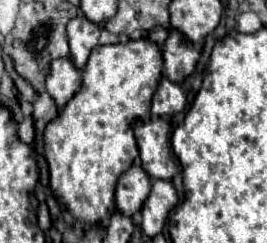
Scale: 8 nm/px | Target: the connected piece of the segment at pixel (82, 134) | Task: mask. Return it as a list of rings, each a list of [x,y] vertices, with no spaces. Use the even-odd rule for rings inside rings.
[[[140,38],[140,40],[128,40],[128,42],[118,42],[118,44],[108,44],[108,46],[96,46],[88,58],[88,64],[86,68],[82,70],[82,76],[84,76],[84,84],[80,88],[80,92],[74,94],[74,98],[62,108],[62,112],[58,114],[58,118],[54,122],[50,122],[50,126],[46,128],[46,134],[44,134],[44,154],[46,154],[46,160],[48,160],[48,166],[50,166],[50,188],[52,192],[56,194],[56,198],[60,202],[64,202],[68,206],[68,210],[74,214],[76,220],[82,220],[82,222],[88,222],[88,224],[94,224],[98,220],[104,220],[108,216],[108,210],[114,206],[114,190],[116,190],[116,182],[120,178],[122,172],[126,172],[132,162],[136,160],[138,156],[138,146],[136,146],[136,140],[134,140],[134,124],[138,120],[144,120],[146,116],[150,118],[150,102],[152,102],[152,96],[158,88],[158,82],[160,82],[160,76],[162,76],[162,52],[160,52],[160,46],[148,38]]]

